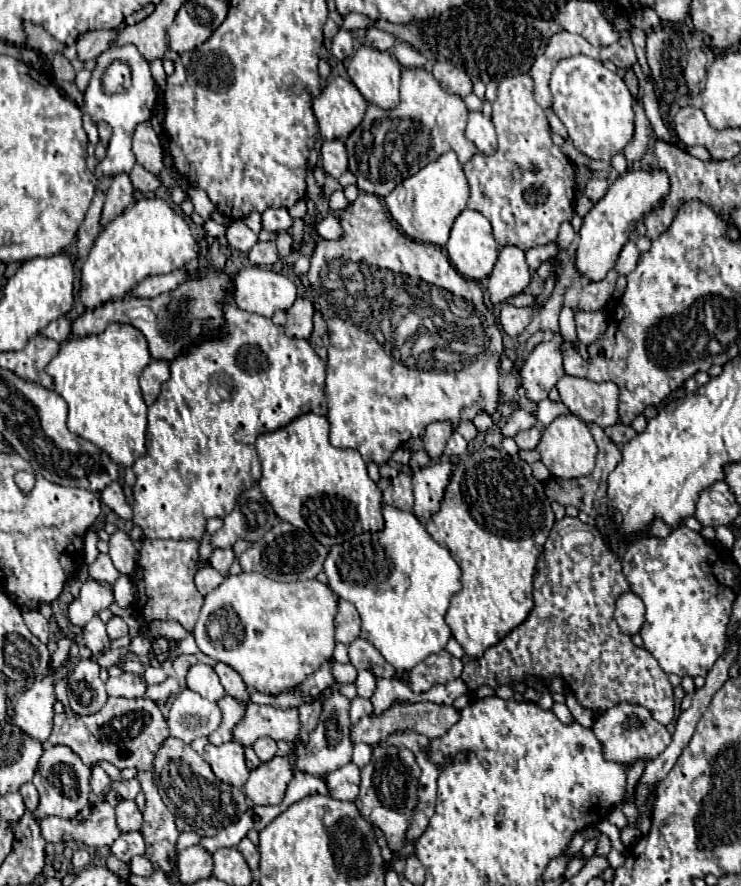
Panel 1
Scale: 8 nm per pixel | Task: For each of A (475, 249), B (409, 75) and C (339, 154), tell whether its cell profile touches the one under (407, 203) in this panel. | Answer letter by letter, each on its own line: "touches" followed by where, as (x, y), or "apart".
A: touches (452, 226)
B: touches (426, 165)
C: apart

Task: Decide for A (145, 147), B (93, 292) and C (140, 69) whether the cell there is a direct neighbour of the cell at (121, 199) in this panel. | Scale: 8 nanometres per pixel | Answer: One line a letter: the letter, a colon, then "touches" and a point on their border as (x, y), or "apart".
A: apart
B: touches (119, 213)
C: touches (121, 173)

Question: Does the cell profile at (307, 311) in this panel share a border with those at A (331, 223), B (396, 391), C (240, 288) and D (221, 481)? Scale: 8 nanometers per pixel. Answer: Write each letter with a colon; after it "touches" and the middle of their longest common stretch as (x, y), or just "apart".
A: apart
B: touches (313, 303)
C: touches (293, 303)
D: touches (291, 335)

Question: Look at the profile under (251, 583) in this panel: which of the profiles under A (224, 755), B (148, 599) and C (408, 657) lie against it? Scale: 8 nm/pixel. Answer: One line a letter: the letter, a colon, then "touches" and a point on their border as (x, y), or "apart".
A: apart
B: touches (198, 614)
C: touches (332, 591)

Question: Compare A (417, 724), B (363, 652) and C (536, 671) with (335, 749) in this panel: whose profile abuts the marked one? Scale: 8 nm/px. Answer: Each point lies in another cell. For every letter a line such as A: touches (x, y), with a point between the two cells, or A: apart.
A: touches (349, 735)
B: apart
C: apart

